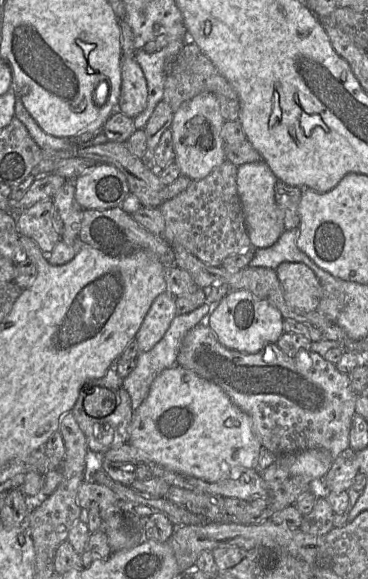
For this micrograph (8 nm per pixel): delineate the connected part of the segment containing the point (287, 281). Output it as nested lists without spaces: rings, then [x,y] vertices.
[[[284,262],[275,270],[284,298],[296,313],[315,312],[322,297],[322,286],[314,272],[302,263]]]

